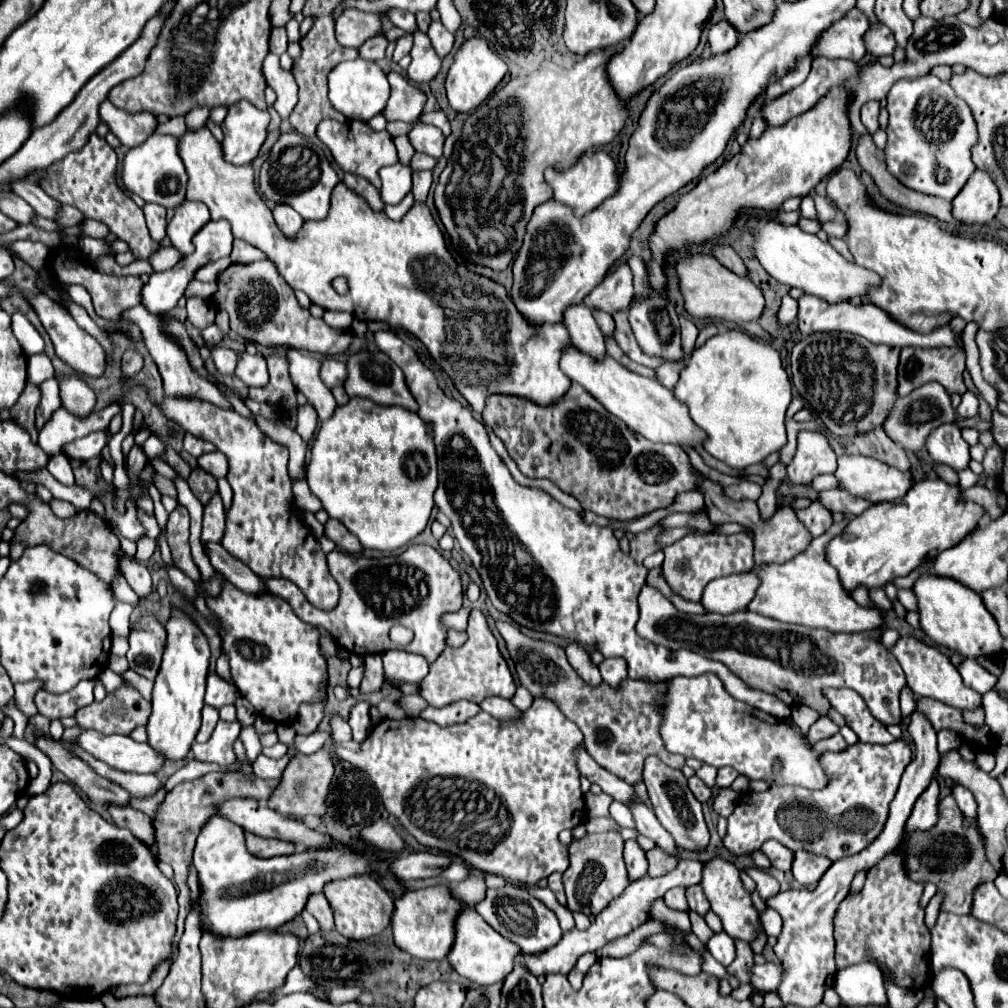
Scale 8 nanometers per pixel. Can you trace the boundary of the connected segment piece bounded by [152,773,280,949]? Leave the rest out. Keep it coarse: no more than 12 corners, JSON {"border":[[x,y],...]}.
{"border":[[206,773],[166,793],[152,819],[178,887],[175,949],[188,917],[194,841],[232,797],[268,799],[280,779]]}

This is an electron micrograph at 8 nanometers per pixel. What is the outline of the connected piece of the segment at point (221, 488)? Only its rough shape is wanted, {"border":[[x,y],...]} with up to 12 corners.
{"border":[[226,477],[218,479],[224,511],[232,505],[232,489]]}

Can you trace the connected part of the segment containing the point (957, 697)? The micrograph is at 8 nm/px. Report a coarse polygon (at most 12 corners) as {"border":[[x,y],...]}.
{"border":[[900,637],[890,653],[916,697],[982,707],[936,647]]}

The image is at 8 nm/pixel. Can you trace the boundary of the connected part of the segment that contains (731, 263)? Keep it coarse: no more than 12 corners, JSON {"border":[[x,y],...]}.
{"border":[[728,245],[714,247],[724,267],[748,279],[748,267]]}

